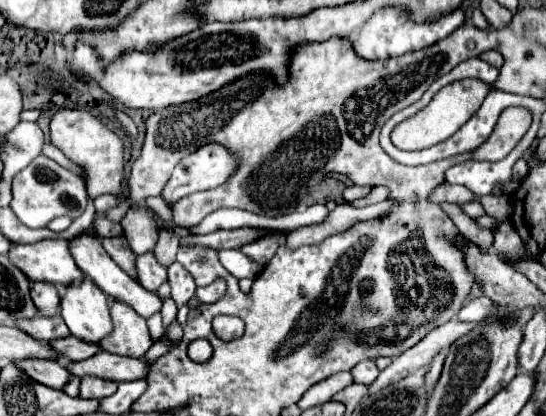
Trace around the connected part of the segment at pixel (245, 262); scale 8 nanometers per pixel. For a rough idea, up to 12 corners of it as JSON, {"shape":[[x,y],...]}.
{"shape":[[238,249],[218,251],[218,259],[236,279],[256,279],[262,271]]}

